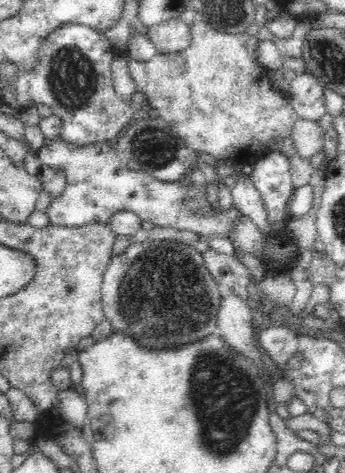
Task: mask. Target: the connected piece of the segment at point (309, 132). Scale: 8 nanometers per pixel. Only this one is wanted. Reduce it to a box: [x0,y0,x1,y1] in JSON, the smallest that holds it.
[293,119,324,159]

